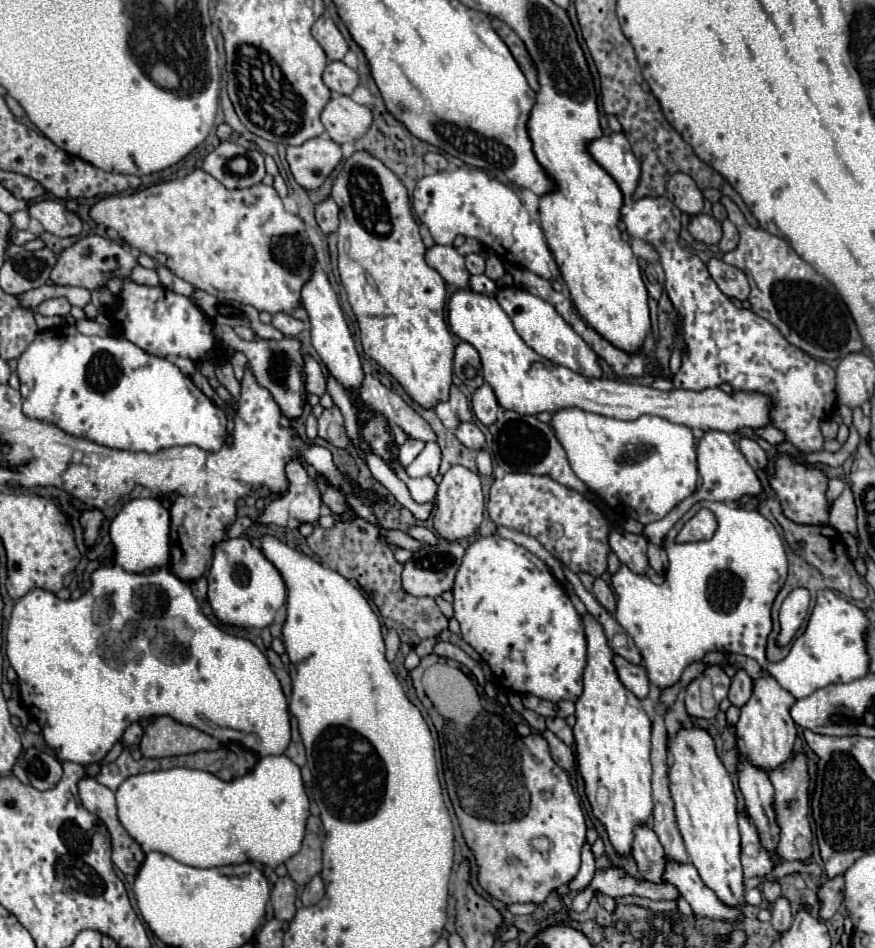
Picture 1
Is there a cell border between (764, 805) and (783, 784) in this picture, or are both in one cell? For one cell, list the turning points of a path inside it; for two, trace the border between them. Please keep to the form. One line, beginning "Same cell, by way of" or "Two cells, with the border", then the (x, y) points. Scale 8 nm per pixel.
Two cells, with the border (768, 773), (770, 782), (772, 782), (775, 790), (774, 810), (777, 814), (777, 823), (781, 828), (780, 841), (777, 847), (777, 855), (780, 861)

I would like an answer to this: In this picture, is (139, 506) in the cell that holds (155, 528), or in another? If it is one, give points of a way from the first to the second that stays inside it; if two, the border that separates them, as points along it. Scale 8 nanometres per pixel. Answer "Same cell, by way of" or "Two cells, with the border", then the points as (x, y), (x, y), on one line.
Same cell, by way of (152, 515)

